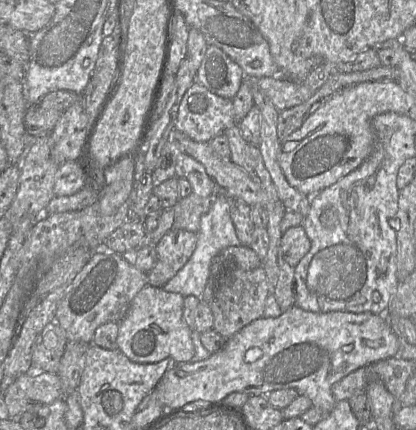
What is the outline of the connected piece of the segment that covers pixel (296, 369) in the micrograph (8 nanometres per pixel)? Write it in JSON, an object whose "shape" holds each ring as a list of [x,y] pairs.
{"shape":[[[294,305],[279,317],[261,317],[252,321],[205,360],[194,363],[171,361],[155,390],[164,407],[170,410],[198,400],[221,403],[233,392],[267,396],[275,390],[293,388],[299,395],[307,396],[314,407],[329,414],[337,403],[332,393],[336,382],[363,366],[397,356],[399,349],[400,339],[384,315],[344,311],[314,313]]]}

